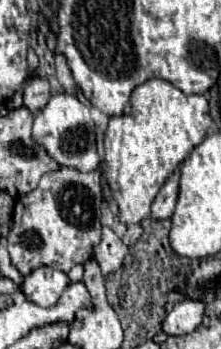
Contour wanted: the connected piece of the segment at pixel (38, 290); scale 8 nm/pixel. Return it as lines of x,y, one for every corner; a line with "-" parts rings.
41,265
23,277
19,289
27,301
33,301
41,307
51,307
57,303
57,299
61,297
67,285
69,285
69,277
63,271

